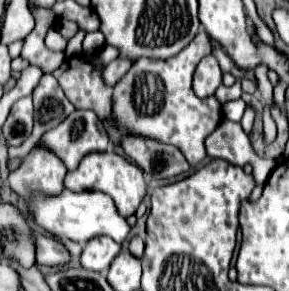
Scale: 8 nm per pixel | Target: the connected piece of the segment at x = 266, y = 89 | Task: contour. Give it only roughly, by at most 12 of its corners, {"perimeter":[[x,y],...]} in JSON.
{"perimeter":[[264,65],[256,69],[258,93],[266,103],[272,103],[272,83],[266,77]]}

